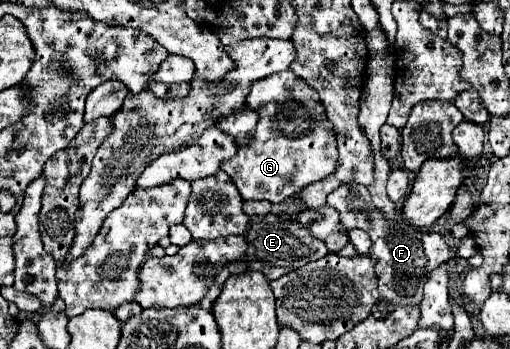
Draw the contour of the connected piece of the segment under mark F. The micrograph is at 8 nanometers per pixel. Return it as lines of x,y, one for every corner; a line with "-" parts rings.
341,185
337,191
333,191
327,197
327,205
337,209
341,215
341,223
347,231
351,229
363,229
369,233
373,245
369,251
369,257
375,261
375,273
379,281
379,299
377,303
387,303
391,309
387,313
373,311
375,317
385,319
389,313
393,313
395,307
405,307
405,305
419,305
423,301
423,285
429,277
429,273
451,259
449,245
445,243
443,235
435,231
423,231
423,229
413,229
411,225
405,225
405,221
385,221
381,217
381,211
373,205
369,191
365,185

